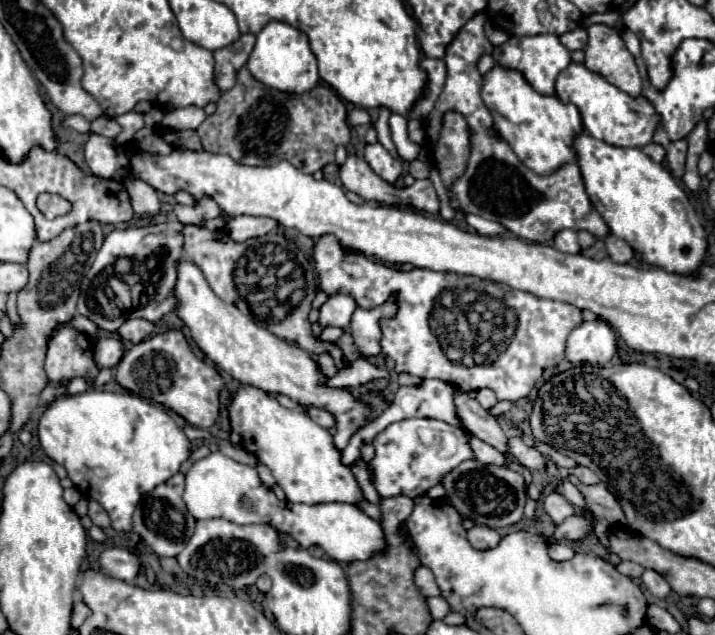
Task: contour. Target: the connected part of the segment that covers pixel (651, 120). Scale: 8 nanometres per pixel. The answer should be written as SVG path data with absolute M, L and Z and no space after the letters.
M570 63L564 71L560 71L556 79L556 95L580 109L584 129L592 137L616 147L644 147L652 141L652 133L660 125L660 117L648 99L634 99L626 95L624 91L610 85L602 75L588 71L580 63Z

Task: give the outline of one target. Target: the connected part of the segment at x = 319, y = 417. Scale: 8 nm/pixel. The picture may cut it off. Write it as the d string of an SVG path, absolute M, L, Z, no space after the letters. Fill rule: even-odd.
M308 407L308 415L310 415L310 419L312 419L314 423L318 423L318 425L324 427L324 429L330 429L330 427L336 425L336 417L334 417L330 411L326 411L326 409Z

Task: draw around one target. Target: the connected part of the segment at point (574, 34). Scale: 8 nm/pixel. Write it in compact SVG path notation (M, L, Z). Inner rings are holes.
M578 27L574 31L568 31L564 35L560 35L560 41L564 43L564 47L568 47L570 51L576 51L576 49L584 49L586 47L586 41L588 41L588 33L584 27Z

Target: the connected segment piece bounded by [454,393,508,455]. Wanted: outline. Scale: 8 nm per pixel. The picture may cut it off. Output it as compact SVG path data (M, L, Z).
M468 393L456 395L454 405L466 429L470 429L484 443L496 447L500 453L508 455L508 437L492 413L482 409L480 403L476 403L476 399L472 399Z

